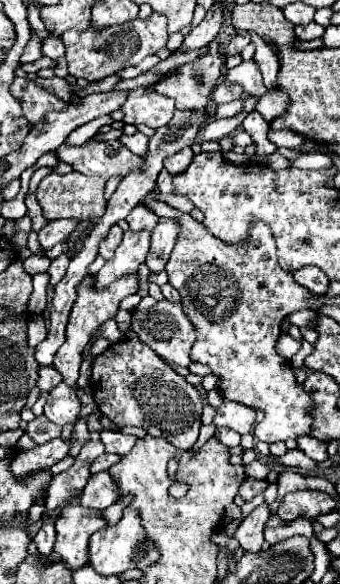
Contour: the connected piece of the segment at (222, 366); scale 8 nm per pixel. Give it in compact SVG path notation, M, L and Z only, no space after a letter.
M152 193L146 195L142 201L148 205L158 217L174 217L182 225L178 243L166 263L168 269L168 283L178 289L182 297L182 307L186 317L196 327L196 341L190 351L190 359L202 365L208 365L210 371L220 379L220 393L224 401L236 401L252 409L264 411L264 419L254 427L254 437L258 441L274 443L274 441L286 441L296 439L300 435L306 435L312 425L310 405L312 399L304 391L302 385L296 383L296 377L292 373L290 361L280 357L274 349L278 337L280 337L280 325L286 315L308 307L308 289L296 285L292 273L282 271L276 259L276 241L272 237L272 231L266 223L254 221L248 231L248 241L240 245L228 245L214 237L202 223L192 219L186 213L180 213L166 203L158 203L152 199Z

